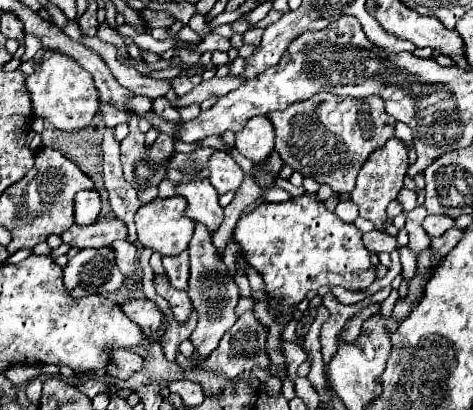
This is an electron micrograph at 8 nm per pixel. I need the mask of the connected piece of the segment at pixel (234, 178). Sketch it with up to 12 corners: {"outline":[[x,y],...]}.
{"outline":[[229,152],[209,158],[209,180],[219,194],[237,190],[243,170]]}

